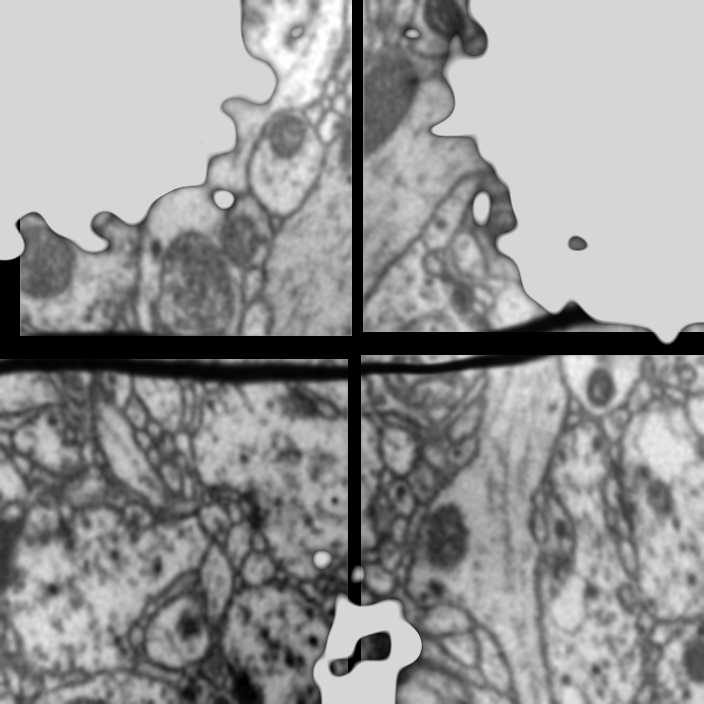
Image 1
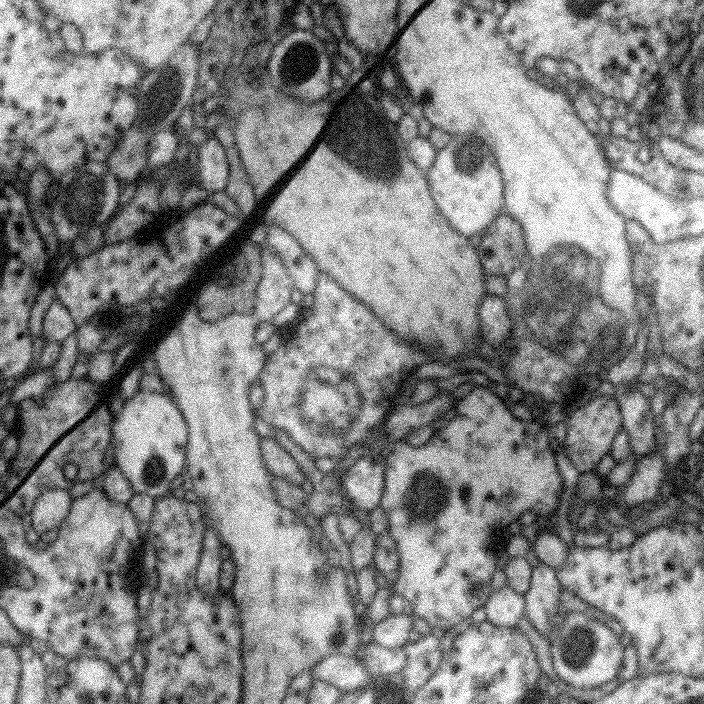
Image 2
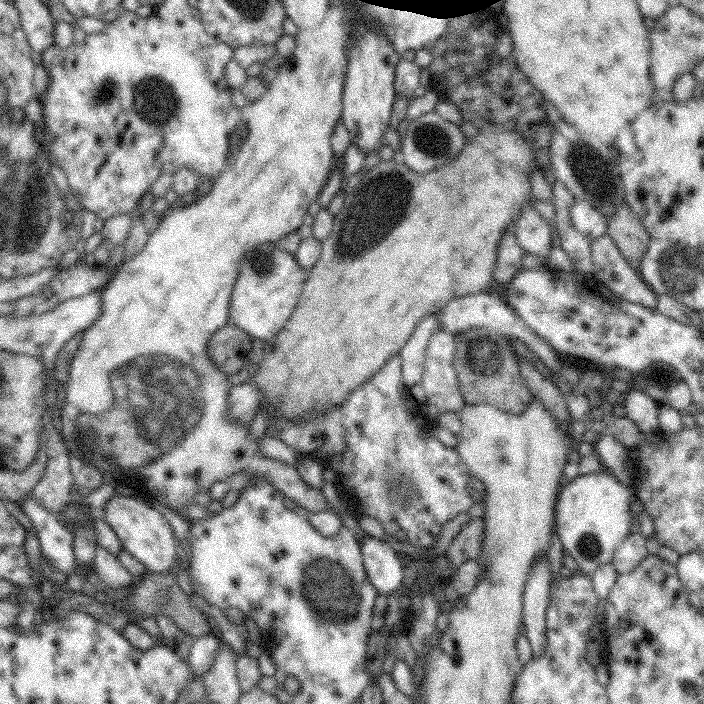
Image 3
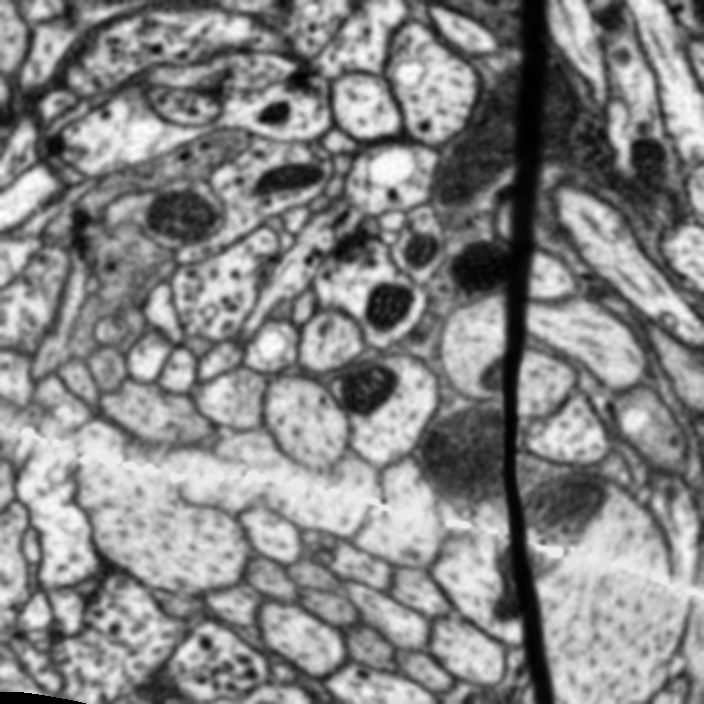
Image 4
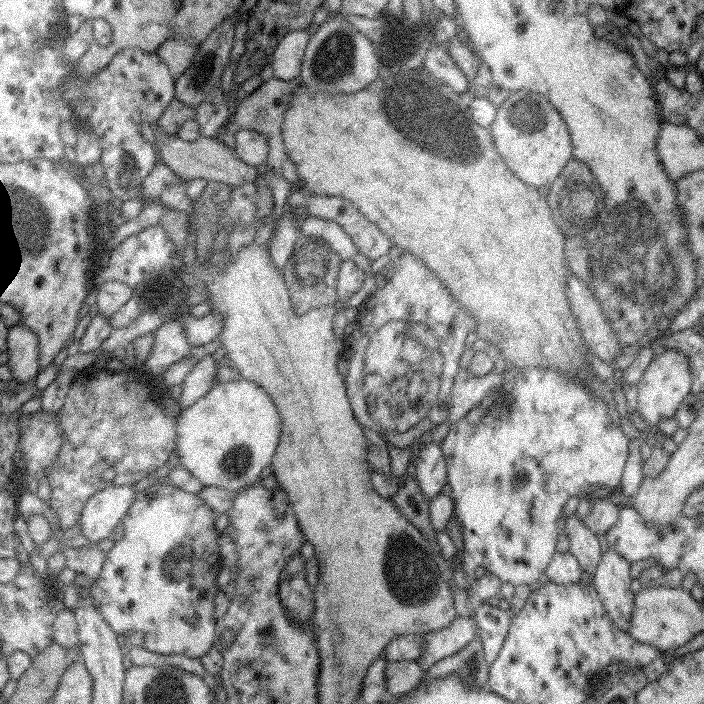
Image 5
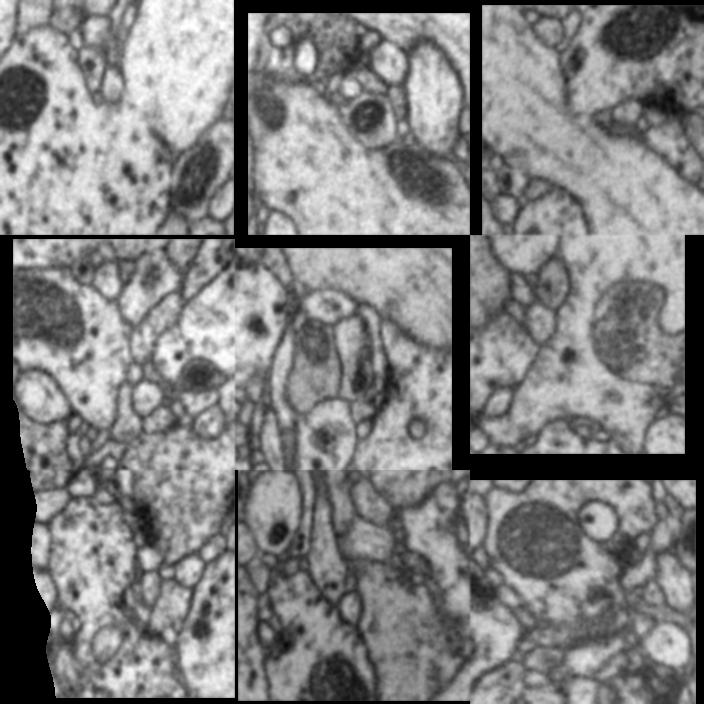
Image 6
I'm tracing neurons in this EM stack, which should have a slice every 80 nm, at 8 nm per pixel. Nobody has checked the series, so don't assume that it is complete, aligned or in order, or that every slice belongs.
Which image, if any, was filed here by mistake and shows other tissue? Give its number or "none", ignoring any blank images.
4

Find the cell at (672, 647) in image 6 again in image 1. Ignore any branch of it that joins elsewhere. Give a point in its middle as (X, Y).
(257, 570)

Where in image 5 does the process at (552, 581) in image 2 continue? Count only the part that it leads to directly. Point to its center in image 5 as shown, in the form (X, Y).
(613, 579)

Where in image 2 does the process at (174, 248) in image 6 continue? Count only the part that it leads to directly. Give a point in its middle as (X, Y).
(133, 154)

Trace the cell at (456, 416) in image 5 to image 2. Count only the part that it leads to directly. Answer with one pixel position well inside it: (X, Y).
(404, 418)

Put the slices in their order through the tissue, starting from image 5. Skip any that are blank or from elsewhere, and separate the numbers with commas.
5, 1, 2, 3, 6

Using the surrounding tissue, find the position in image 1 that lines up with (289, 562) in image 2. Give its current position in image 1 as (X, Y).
(475, 512)

